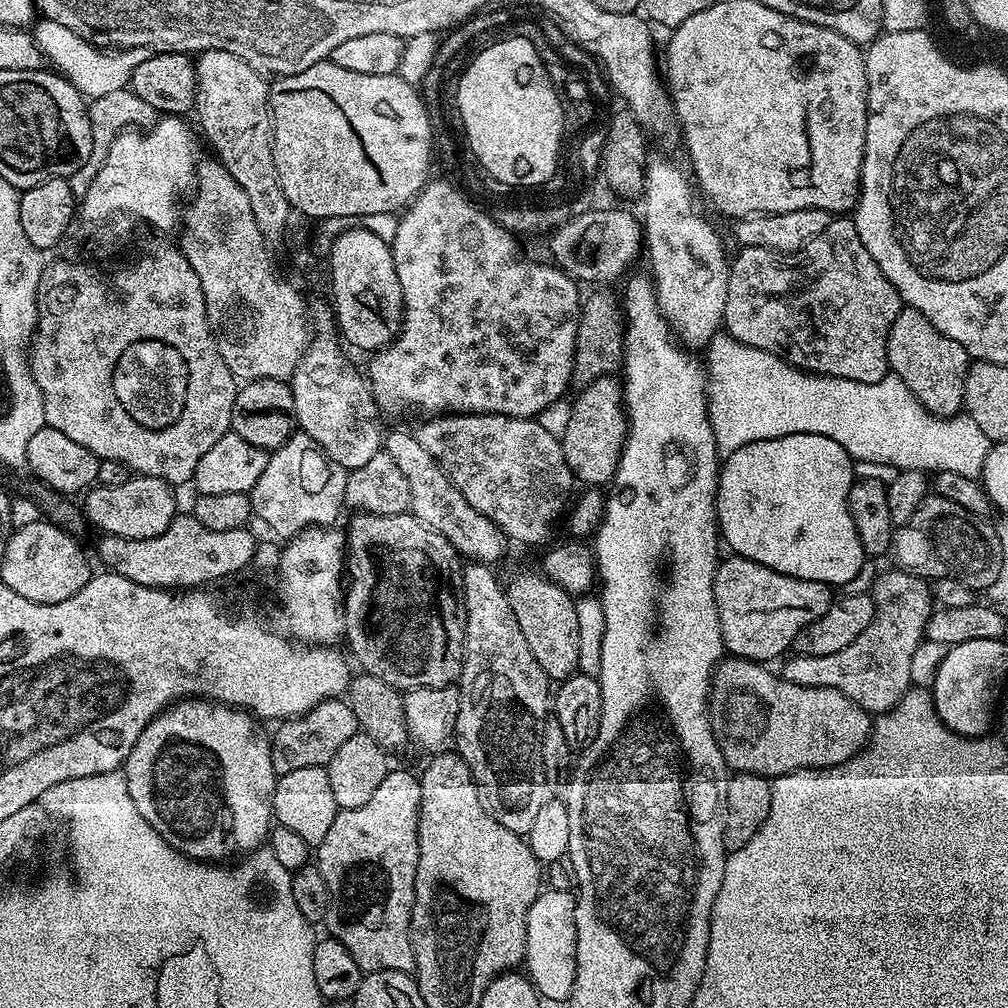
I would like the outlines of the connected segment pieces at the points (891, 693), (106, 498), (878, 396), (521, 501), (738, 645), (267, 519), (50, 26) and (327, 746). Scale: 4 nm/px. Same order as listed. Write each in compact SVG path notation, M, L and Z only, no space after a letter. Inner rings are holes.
M881 571L873 581L870 595L876 604L876 613L870 626L866 626L850 646L838 650L838 654L793 655L792 660L783 661L784 679L802 686L838 690L869 714L891 712L892 707L913 687L910 658L914 658L914 650L925 639L924 627L934 611L929 581L913 576L911 572L895 571Z
M133 475L122 486L96 486L83 497L82 511L89 525L118 538L154 538L178 514L173 485L162 478ZM89 495L89 496L88 496ZM88 496L88 497L87 497Z
M717 334L708 343L706 355L708 355L708 360L706 359L706 371L708 374L708 417L710 418L710 430L714 430L716 450L721 457L730 455L734 450L738 450L750 442L769 440L770 438L782 438L790 434L822 434L834 442L838 442L838 446L842 446L842 450L846 450L853 461L882 462L883 464L889 464L905 472L923 472L925 474L954 470L958 474L962 474L962 478L970 478L971 480L976 480L983 473L990 441L986 438L986 434L982 434L982 430L974 422L974 418L970 418L966 414L957 414L947 418L933 416L932 413L926 411L920 405L918 398L914 398L914 394L906 386L906 382L902 382L902 378L898 378L894 374L883 376L881 380L873 384L854 382L853 380L838 378L837 376L817 376L800 371L794 365L787 364L780 356L770 354L766 350L758 350L754 346L746 346L742 342L735 340L733 336L727 334Z
M436 414L425 420L428 420L425 424L414 428L414 435L418 442L422 442L422 446L430 450L434 462L460 491L462 498L466 498L466 502L470 502L478 514L496 524L509 541L547 545L560 515L564 516L569 507L568 499L572 496L574 485L572 471L564 457L564 446L558 437L542 430L536 418L514 418L498 414Z
M732 554L729 557L729 560L721 559L717 563L712 587L724 651L742 660L769 662L768 660L778 659L779 661L785 655L783 652L787 648L789 651L795 645L800 631L810 626L810 622L822 618L822 614L826 614L826 610L834 602L833 589L822 582L810 582L778 574L758 562L747 560L744 556Z
M297 430L281 448L269 455L266 470L262 470L262 478L254 482L250 495L255 519L260 519L284 542L308 528L335 525L340 508L345 507L347 481L348 472L332 463L318 442L310 438L310 434Z
M43 18L35 21L34 39L44 53L47 63L65 80L69 80L85 98L106 95L119 88L128 88L134 70L138 70L138 65L146 62L146 58L154 54L151 48L125 48L113 52L101 50L78 34L74 34L74 30L66 30L66 26L61 26L59 22Z
M347 699L324 700L314 706L304 716L296 716L275 725L276 733L271 733L272 749L270 762L274 766L277 777L290 774L290 770L303 770L305 766L323 768L334 758L334 754L349 738L360 731L358 718L354 718L354 710L350 710Z

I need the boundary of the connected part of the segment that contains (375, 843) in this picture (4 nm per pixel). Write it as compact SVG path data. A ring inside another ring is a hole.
M389 770L382 778L382 786L370 797L366 806L337 811L326 838L314 848L316 869L326 878L326 890L330 890L330 906L326 921L327 935L342 942L346 950L358 962L361 973L398 970L415 973L412 949L412 907L414 906L414 882L418 870L418 822L422 790L419 775L412 772Z

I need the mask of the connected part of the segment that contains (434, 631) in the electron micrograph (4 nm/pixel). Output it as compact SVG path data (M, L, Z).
M411 511L402 514L370 514L356 512L346 527L346 591L344 597L344 634L352 656L363 671L374 678L382 678L391 688L447 688L460 679L460 667L464 665L464 622L462 619L462 557L459 552L430 526L426 526Z

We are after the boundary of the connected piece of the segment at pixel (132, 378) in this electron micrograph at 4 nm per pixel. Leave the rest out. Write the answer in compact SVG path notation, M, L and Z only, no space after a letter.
M144 338L130 342L114 368L114 388L122 404L126 410L130 410L132 420L138 420L144 426L178 426L182 410L186 410L186 404L190 404L190 382L190 356L168 340Z

